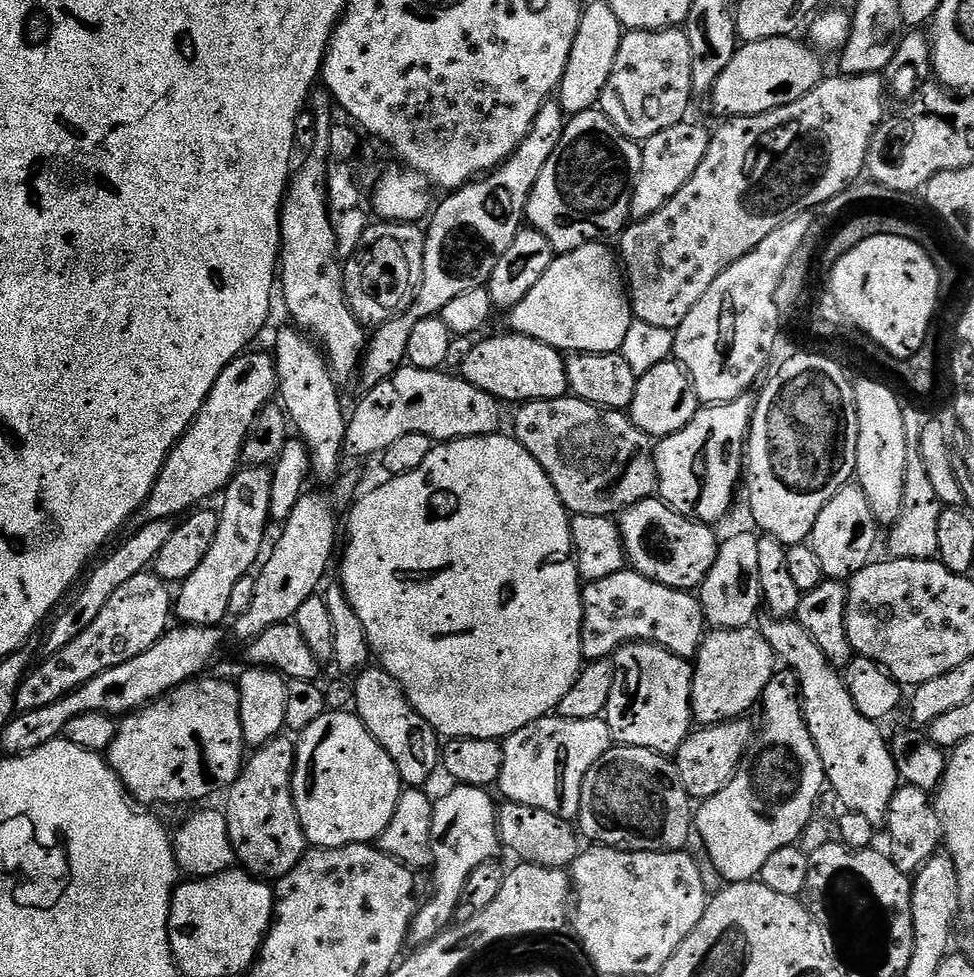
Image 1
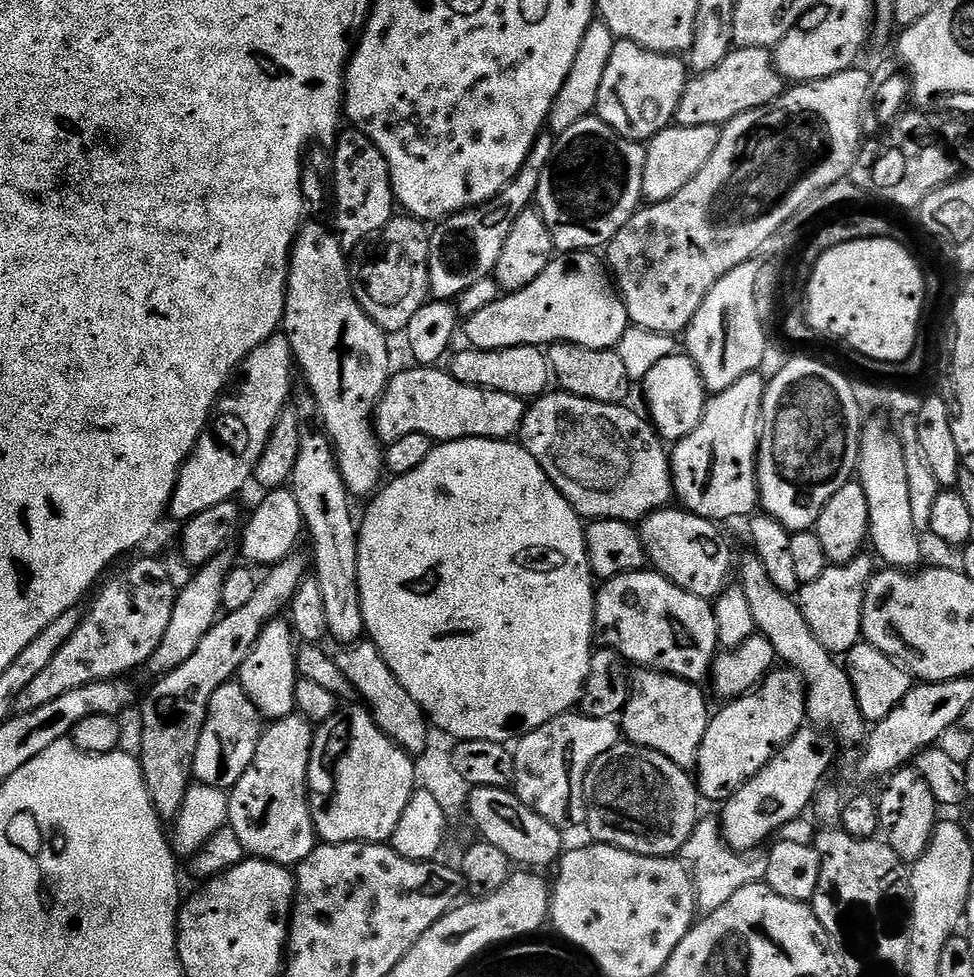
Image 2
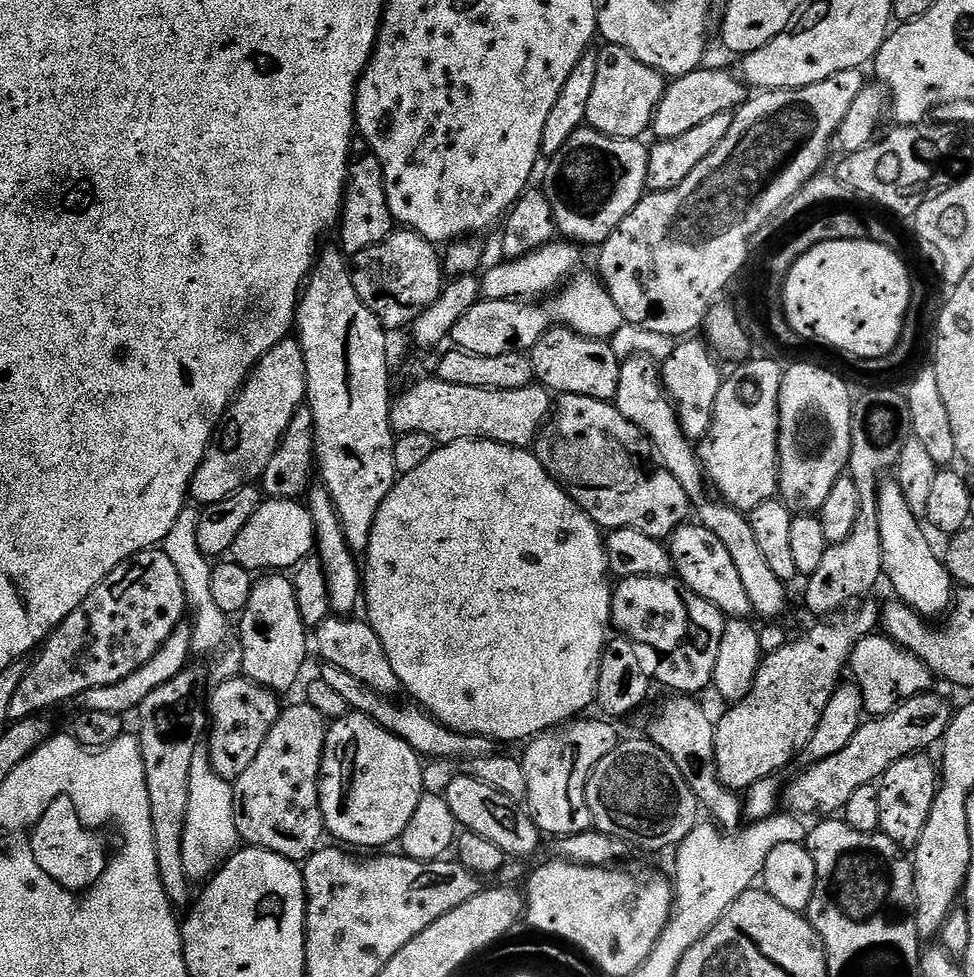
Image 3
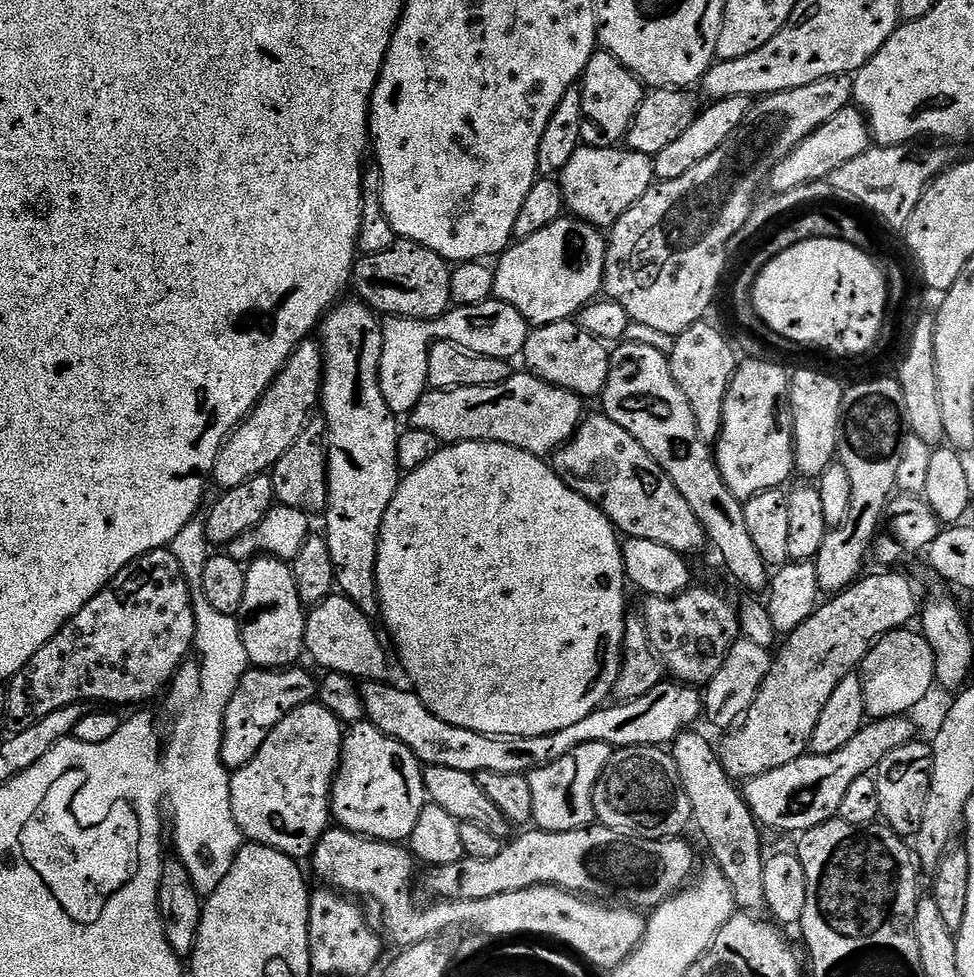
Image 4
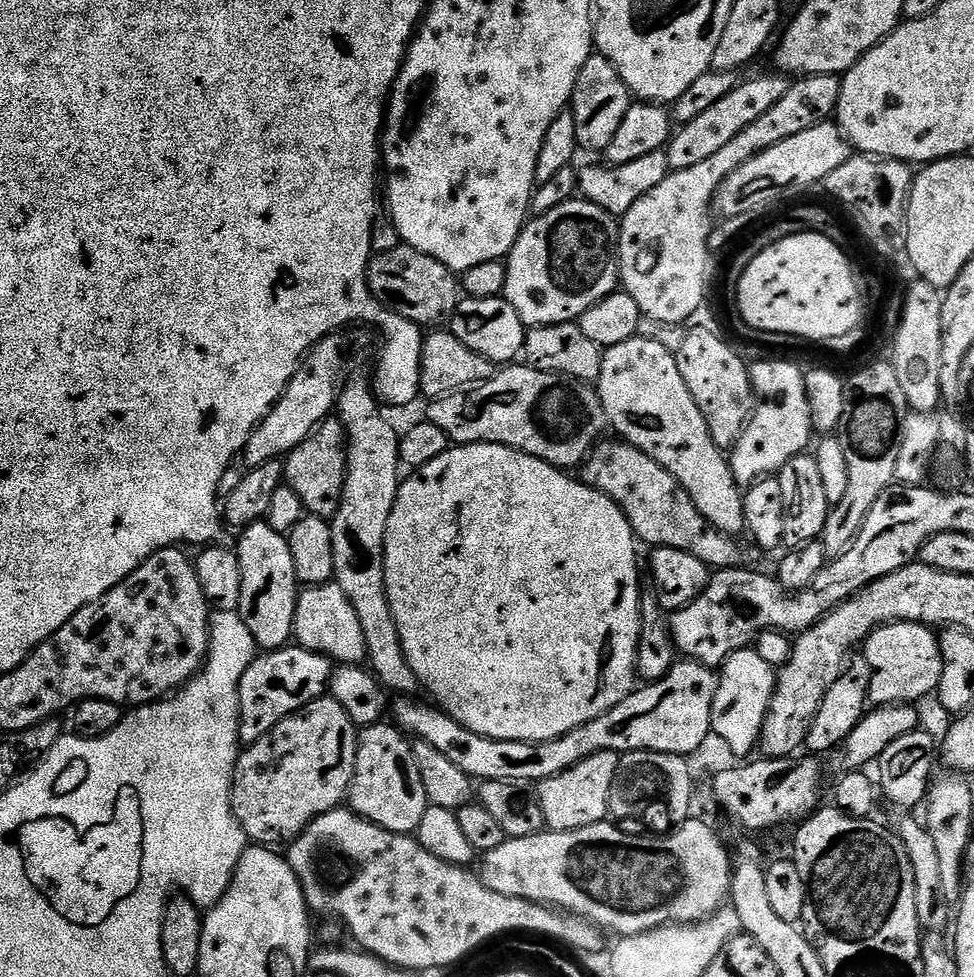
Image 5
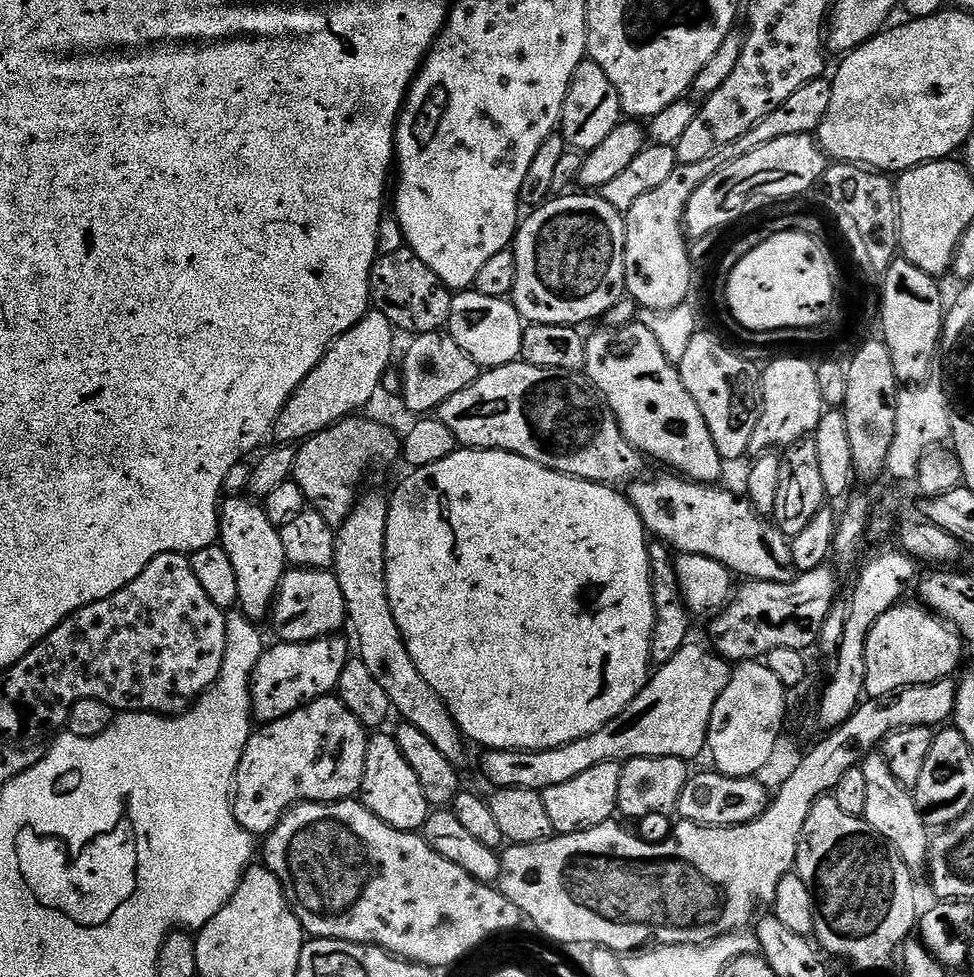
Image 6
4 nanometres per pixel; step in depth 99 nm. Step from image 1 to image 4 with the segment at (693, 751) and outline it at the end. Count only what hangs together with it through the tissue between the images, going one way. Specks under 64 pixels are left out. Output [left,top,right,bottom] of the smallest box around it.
[719,570,922,782]

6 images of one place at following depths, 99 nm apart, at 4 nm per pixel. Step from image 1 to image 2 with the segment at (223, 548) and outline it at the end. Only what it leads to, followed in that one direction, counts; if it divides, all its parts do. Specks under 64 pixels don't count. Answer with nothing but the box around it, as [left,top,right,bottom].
[147,554,230,678]

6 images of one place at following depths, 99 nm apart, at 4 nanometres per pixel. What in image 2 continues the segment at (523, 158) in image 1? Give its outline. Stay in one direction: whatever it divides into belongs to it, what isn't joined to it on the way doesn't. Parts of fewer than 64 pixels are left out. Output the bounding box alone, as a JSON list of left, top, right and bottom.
[428,131,555,301]

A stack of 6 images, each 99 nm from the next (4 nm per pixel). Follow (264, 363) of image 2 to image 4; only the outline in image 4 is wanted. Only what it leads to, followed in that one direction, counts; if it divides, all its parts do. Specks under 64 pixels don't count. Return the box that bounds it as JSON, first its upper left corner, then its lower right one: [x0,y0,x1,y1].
[211,338,324,490]

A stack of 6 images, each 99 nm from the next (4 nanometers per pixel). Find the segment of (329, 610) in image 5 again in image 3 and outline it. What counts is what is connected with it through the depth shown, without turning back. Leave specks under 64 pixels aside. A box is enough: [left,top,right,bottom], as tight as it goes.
[314,614,401,697]

